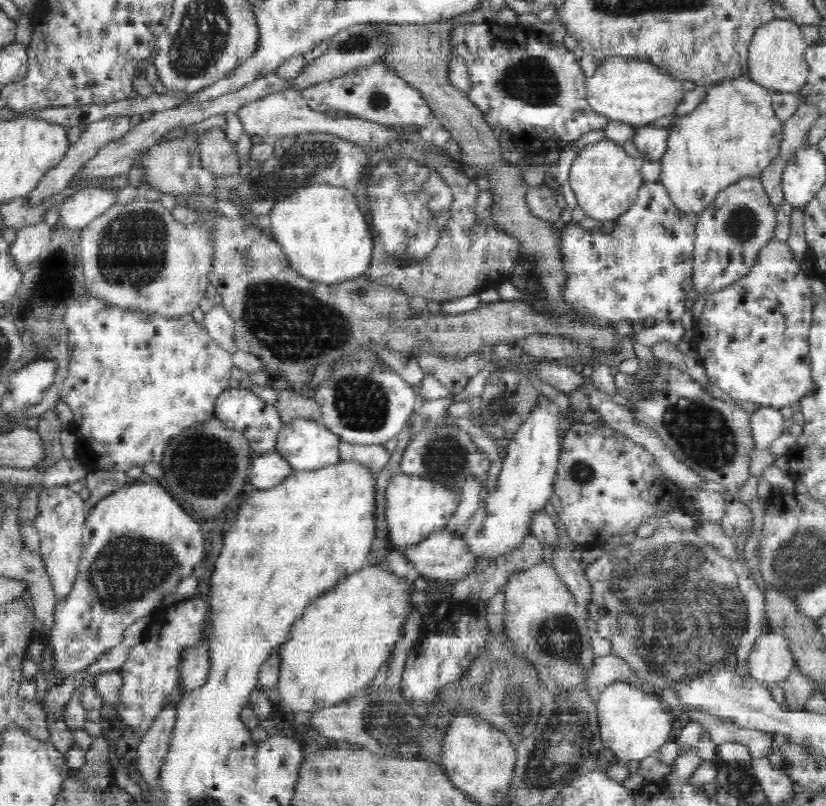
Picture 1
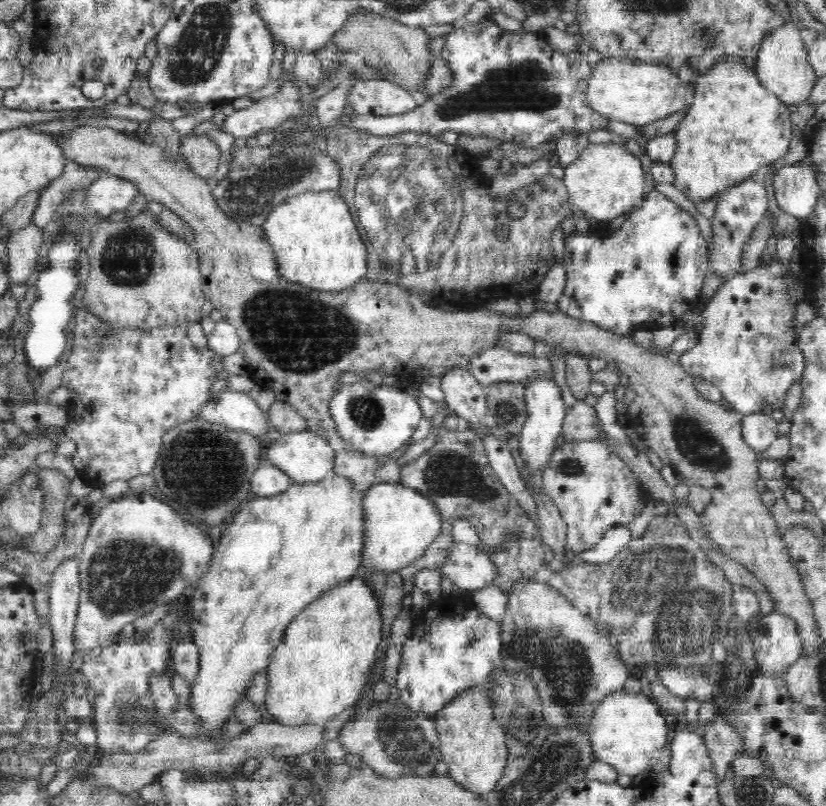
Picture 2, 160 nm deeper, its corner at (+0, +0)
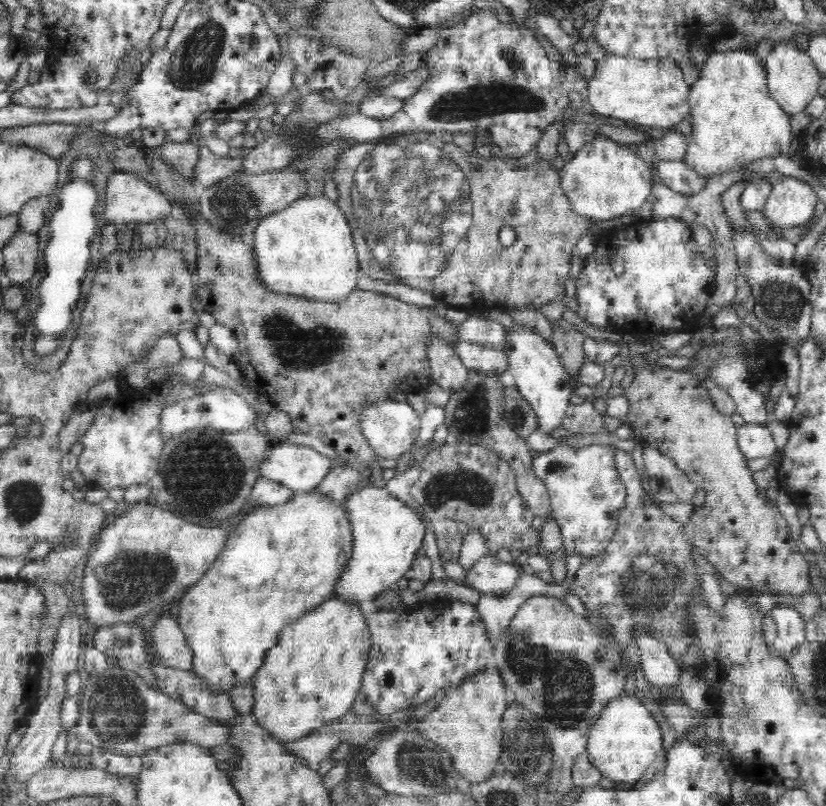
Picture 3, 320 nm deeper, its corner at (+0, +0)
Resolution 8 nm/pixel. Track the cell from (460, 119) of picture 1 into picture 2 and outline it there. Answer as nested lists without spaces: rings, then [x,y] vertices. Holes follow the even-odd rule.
[[[354,14],[333,34],[331,42],[340,51],[363,57],[370,68],[380,72],[382,78],[397,83],[409,92],[424,93],[425,78],[429,76],[434,60],[428,52],[430,38],[424,29],[413,29],[378,14]]]

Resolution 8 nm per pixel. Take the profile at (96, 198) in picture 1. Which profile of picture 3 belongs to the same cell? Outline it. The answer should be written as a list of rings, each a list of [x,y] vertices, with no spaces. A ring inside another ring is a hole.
[[[116,170],[112,177],[107,178],[106,187],[101,196],[101,208],[110,224],[144,224],[171,216],[171,201],[166,198],[166,195],[159,189],[152,187],[142,177],[128,173],[128,171]]]

